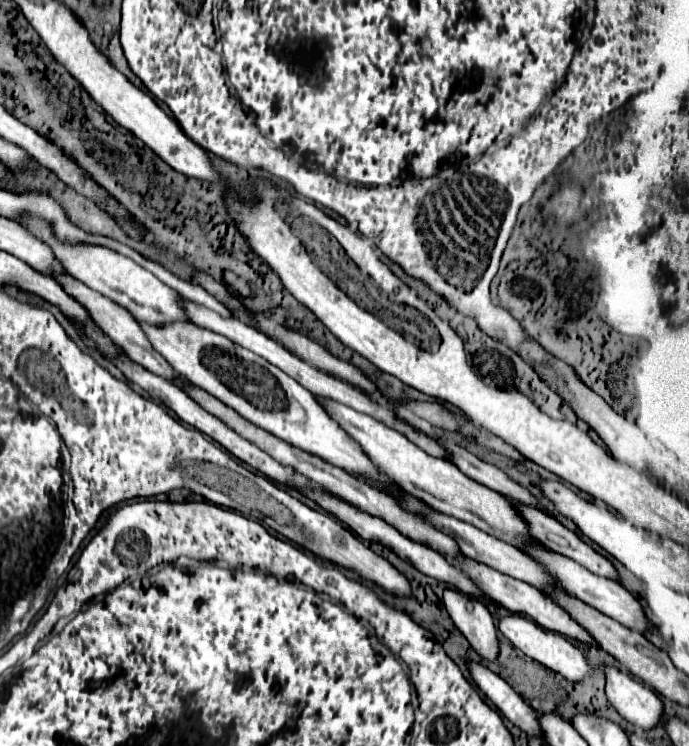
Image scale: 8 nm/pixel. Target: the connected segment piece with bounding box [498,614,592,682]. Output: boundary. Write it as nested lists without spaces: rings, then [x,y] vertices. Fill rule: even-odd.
[[[508,614],[500,620],[498,628],[518,650],[522,650],[526,656],[534,658],[536,662],[544,664],[546,668],[550,668],[552,672],[564,676],[570,682],[582,682],[586,676],[592,674],[592,666],[588,664],[584,654],[568,638],[564,638],[558,632],[550,632],[550,630],[544,630],[542,626],[536,626],[536,622],[532,622],[532,618],[528,618],[528,616]]]

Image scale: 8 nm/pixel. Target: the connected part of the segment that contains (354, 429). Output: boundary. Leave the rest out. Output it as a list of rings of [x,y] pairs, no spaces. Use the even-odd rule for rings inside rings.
[[[320,398],[320,404],[326,410],[326,414],[352,440],[360,444],[360,448],[372,460],[376,470],[390,478],[402,490],[408,490],[408,494],[416,494],[416,498],[424,498],[424,502],[436,506],[436,510],[444,510],[444,514],[452,514],[462,522],[472,522],[472,526],[484,530],[486,534],[494,534],[496,538],[500,538],[500,534],[528,534],[528,528],[524,526],[520,514],[516,514],[516,510],[508,506],[506,498],[500,492],[494,492],[464,476],[452,462],[426,454],[404,434],[384,426],[368,414],[356,412],[350,406],[344,406],[332,398]]]

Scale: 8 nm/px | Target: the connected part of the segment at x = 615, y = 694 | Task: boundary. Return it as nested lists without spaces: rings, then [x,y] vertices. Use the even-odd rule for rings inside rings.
[[[610,664],[602,670],[606,674],[606,696],[620,716],[642,730],[654,728],[662,716],[662,702],[654,690]]]

